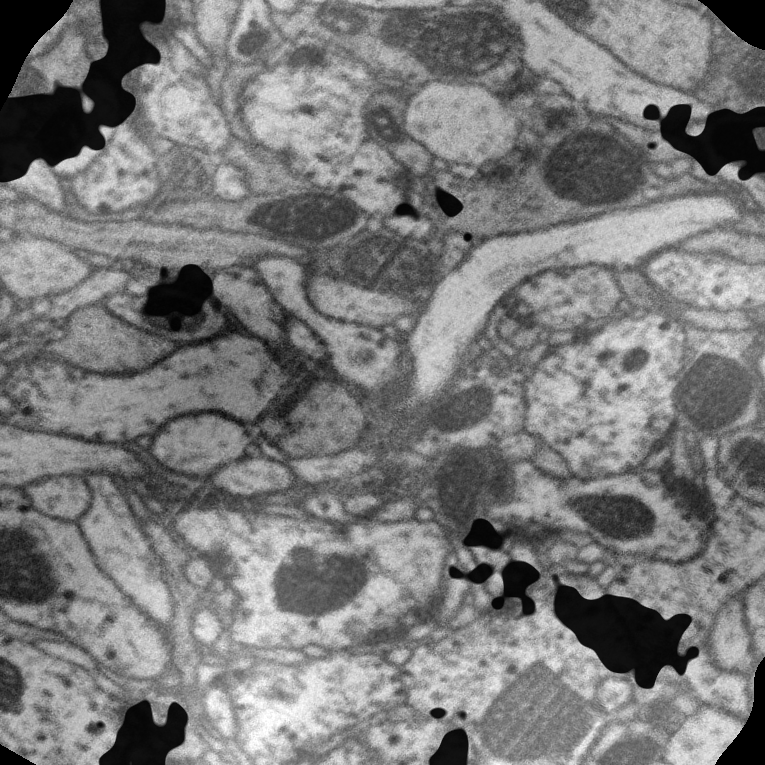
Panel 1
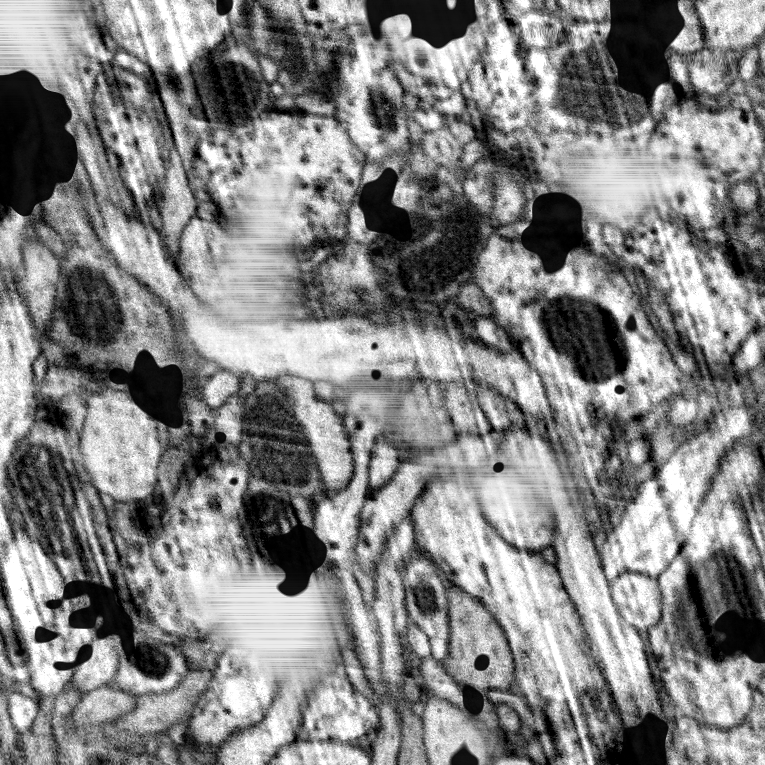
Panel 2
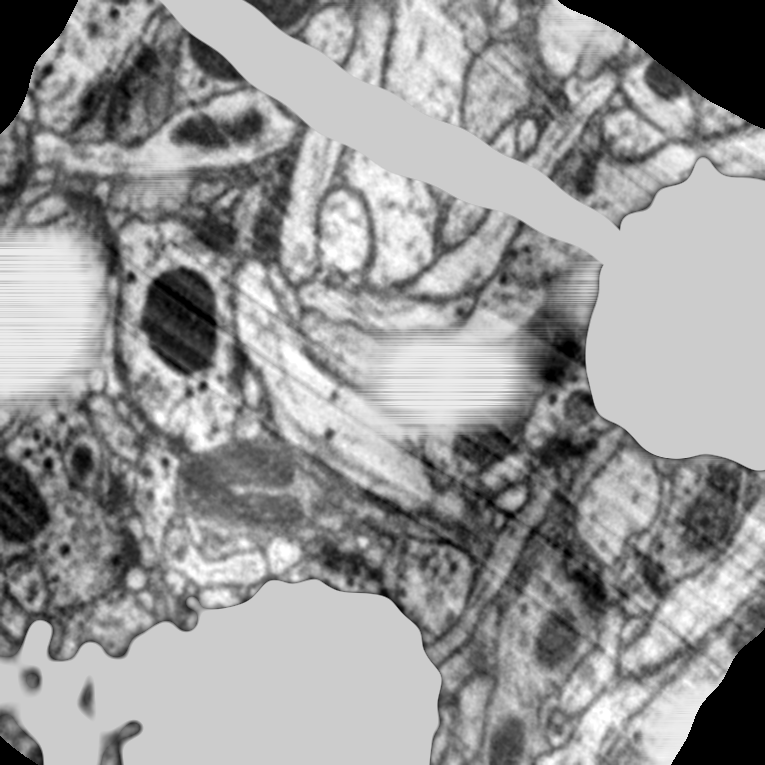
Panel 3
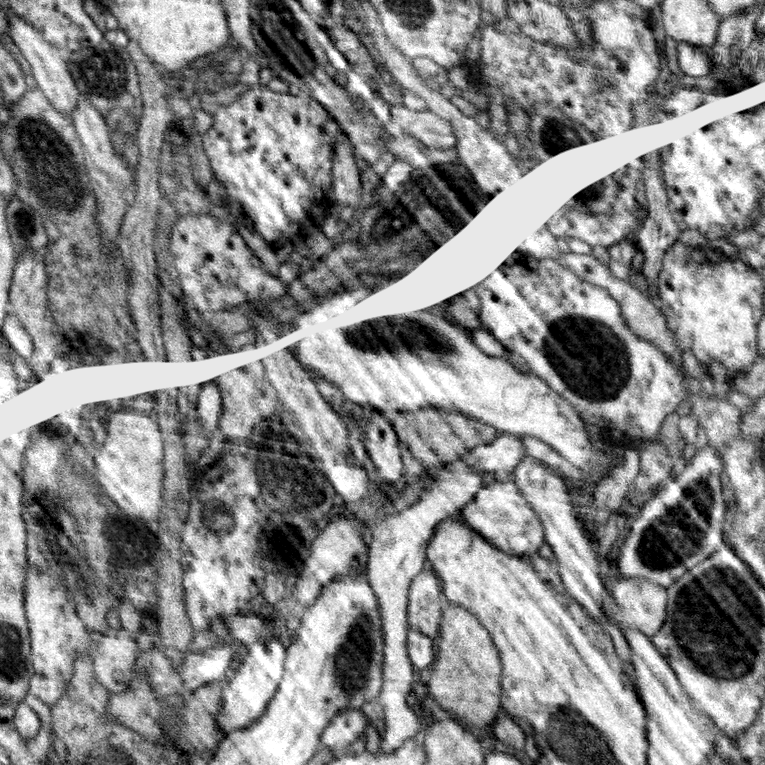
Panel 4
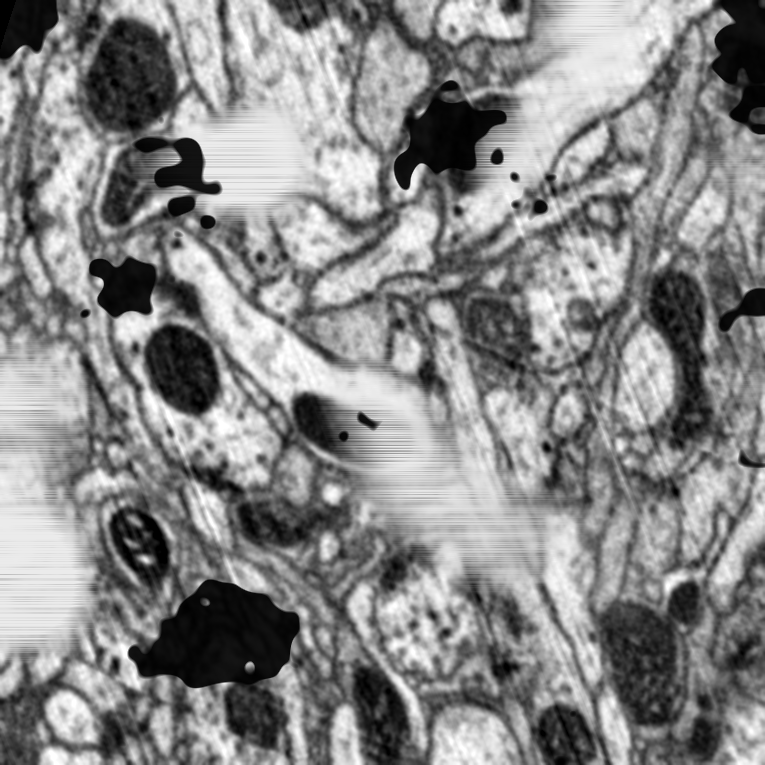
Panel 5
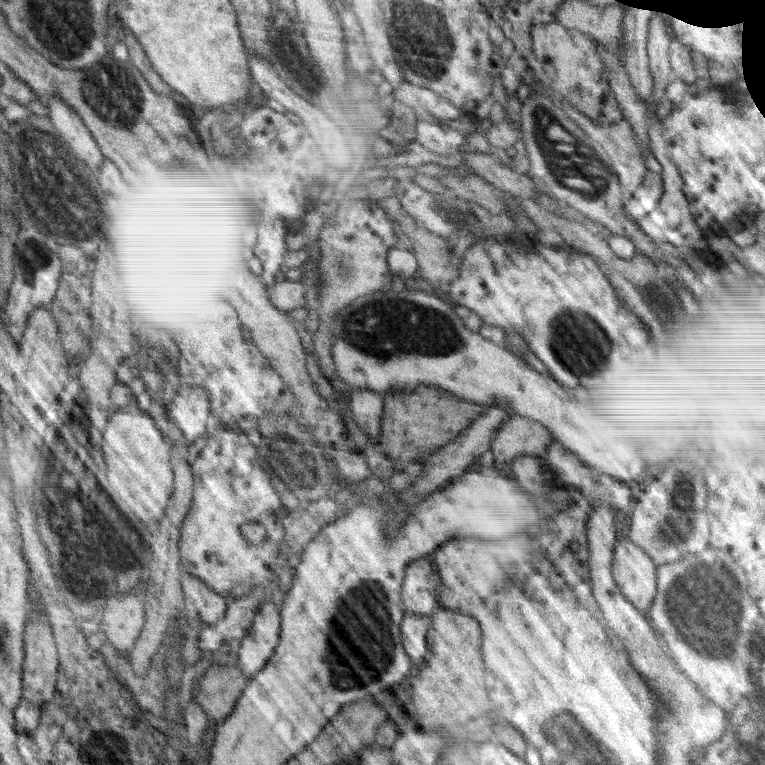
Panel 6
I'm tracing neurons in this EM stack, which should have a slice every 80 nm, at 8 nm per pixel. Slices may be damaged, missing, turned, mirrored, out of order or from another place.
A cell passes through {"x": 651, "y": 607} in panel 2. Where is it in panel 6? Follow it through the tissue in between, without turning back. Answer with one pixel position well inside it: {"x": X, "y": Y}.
{"x": 636, "y": 574}

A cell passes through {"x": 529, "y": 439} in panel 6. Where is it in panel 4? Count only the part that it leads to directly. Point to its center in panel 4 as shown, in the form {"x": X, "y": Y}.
{"x": 505, "y": 453}

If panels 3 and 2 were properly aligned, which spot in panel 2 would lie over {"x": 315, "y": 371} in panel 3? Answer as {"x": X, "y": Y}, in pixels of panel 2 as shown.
{"x": 445, "y": 380}

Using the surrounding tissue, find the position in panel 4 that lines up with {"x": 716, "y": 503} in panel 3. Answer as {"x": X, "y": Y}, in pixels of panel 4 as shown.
{"x": 50, "y": 516}

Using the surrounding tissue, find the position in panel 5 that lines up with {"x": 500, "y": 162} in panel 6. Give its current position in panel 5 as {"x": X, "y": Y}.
{"x": 210, "y": 563}

